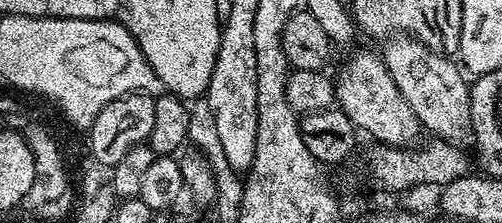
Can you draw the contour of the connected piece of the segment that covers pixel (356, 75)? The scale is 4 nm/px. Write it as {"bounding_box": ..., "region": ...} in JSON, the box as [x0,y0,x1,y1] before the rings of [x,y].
{"bounding_box":[335,52,423,148],"region":[[[357,52],[353,61],[335,76],[335,100],[341,111],[351,118],[354,128],[365,132],[378,144],[390,144],[392,148],[407,148],[418,143],[417,135],[423,129],[415,110],[407,106],[395,78],[387,70],[384,59],[373,52]]]}

